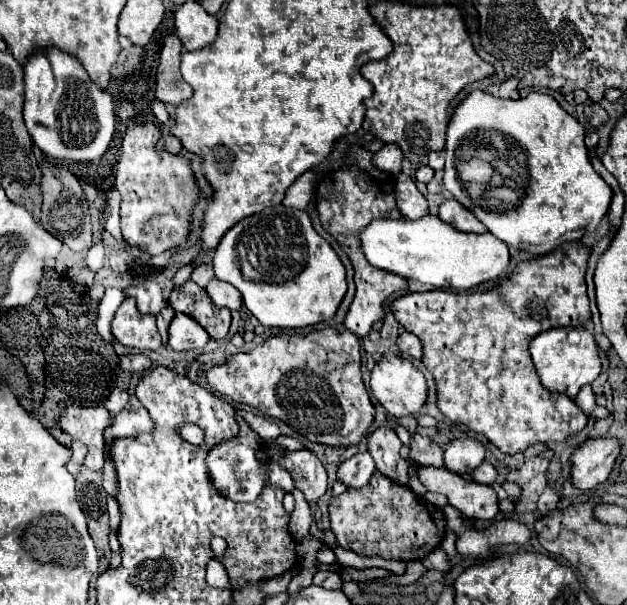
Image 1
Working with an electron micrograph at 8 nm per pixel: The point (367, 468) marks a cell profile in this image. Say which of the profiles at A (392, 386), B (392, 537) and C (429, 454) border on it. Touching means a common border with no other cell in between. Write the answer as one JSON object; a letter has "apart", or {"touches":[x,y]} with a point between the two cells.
{"A":"apart","B":{"touches":[365,485]},"C":"apart"}

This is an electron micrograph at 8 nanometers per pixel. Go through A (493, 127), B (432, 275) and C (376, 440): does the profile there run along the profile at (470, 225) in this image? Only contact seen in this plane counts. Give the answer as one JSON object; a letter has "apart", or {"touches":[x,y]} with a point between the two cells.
{"A":{"touches":[471,212]},"B":{"touches":[459,230]},"C":"apart"}

